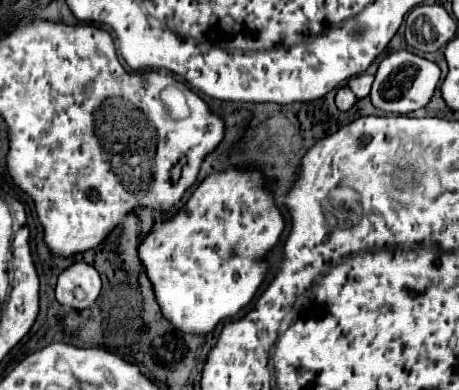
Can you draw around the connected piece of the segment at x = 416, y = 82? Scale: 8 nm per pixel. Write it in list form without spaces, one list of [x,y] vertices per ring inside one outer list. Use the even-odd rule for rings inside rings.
[[[408,50],[392,52],[380,62],[376,80],[372,84],[370,100],[376,108],[380,108],[388,114],[408,114],[408,112],[414,112],[428,104],[438,80],[440,80],[440,68],[434,62],[424,60]]]

